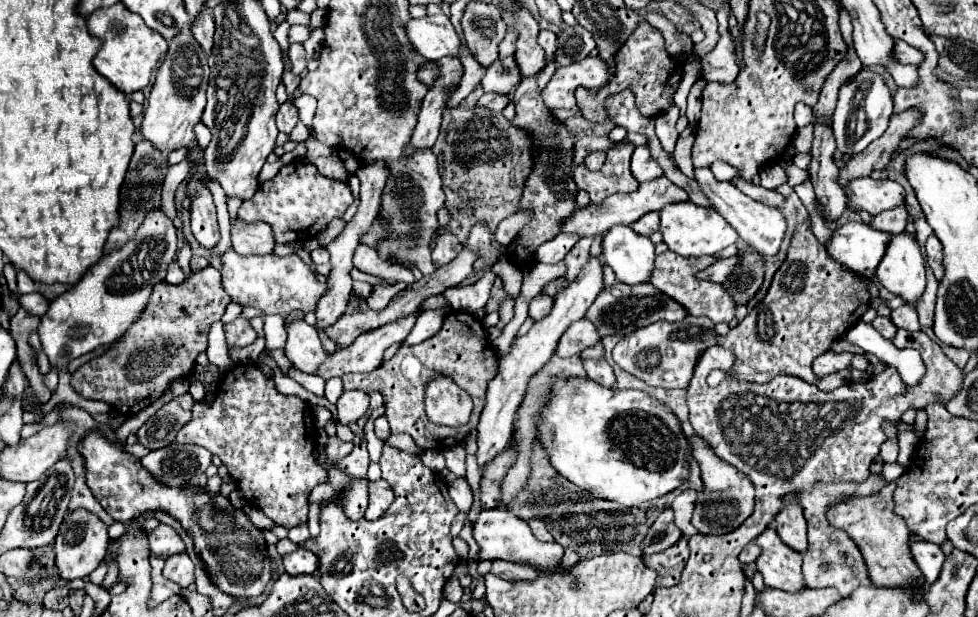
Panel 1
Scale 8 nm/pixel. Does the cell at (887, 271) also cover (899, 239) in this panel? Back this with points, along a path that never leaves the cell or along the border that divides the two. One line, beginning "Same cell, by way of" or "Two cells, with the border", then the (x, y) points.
Same cell, by way of (890, 275)

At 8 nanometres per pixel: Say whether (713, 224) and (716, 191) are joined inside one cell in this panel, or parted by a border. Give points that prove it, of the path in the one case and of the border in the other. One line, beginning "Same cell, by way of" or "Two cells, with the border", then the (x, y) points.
Two cells, with the border (713, 208), (721, 214), (721, 217), (726, 219), (728, 224), (734, 227), (734, 230), (739, 234), (740, 242)

